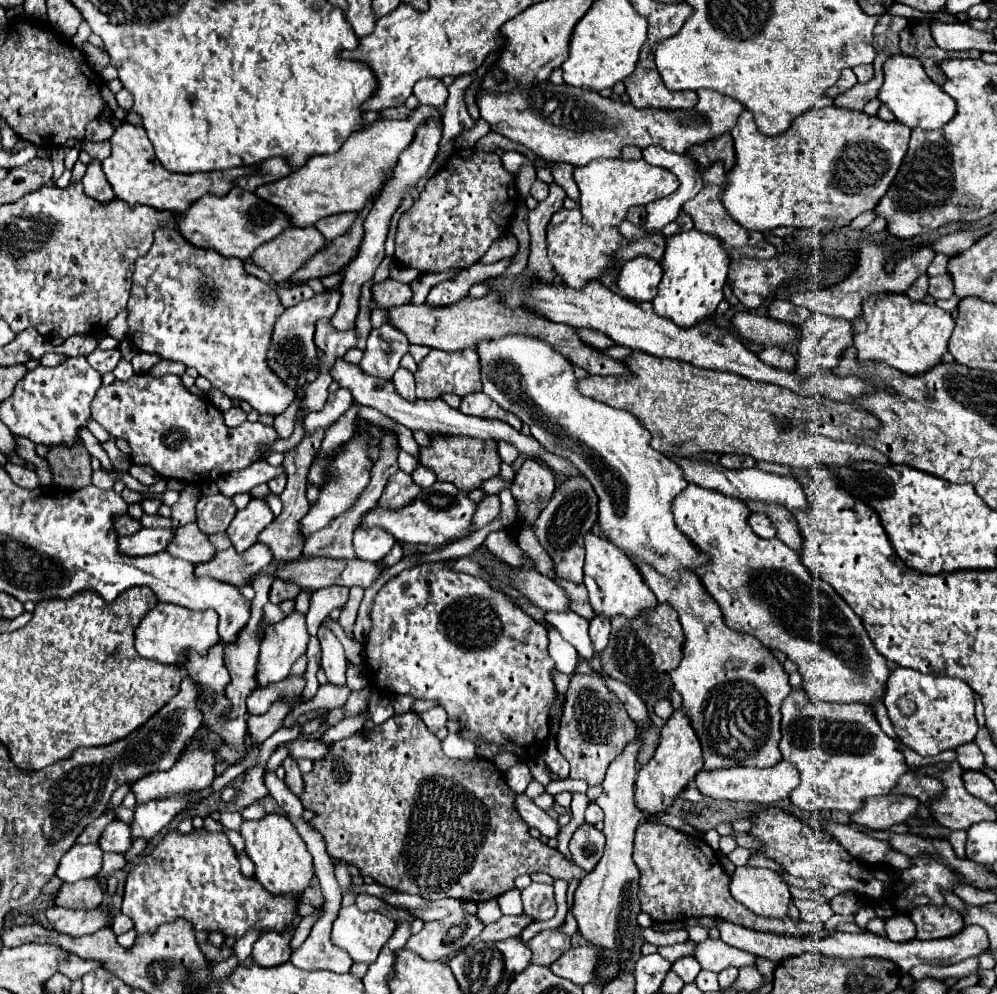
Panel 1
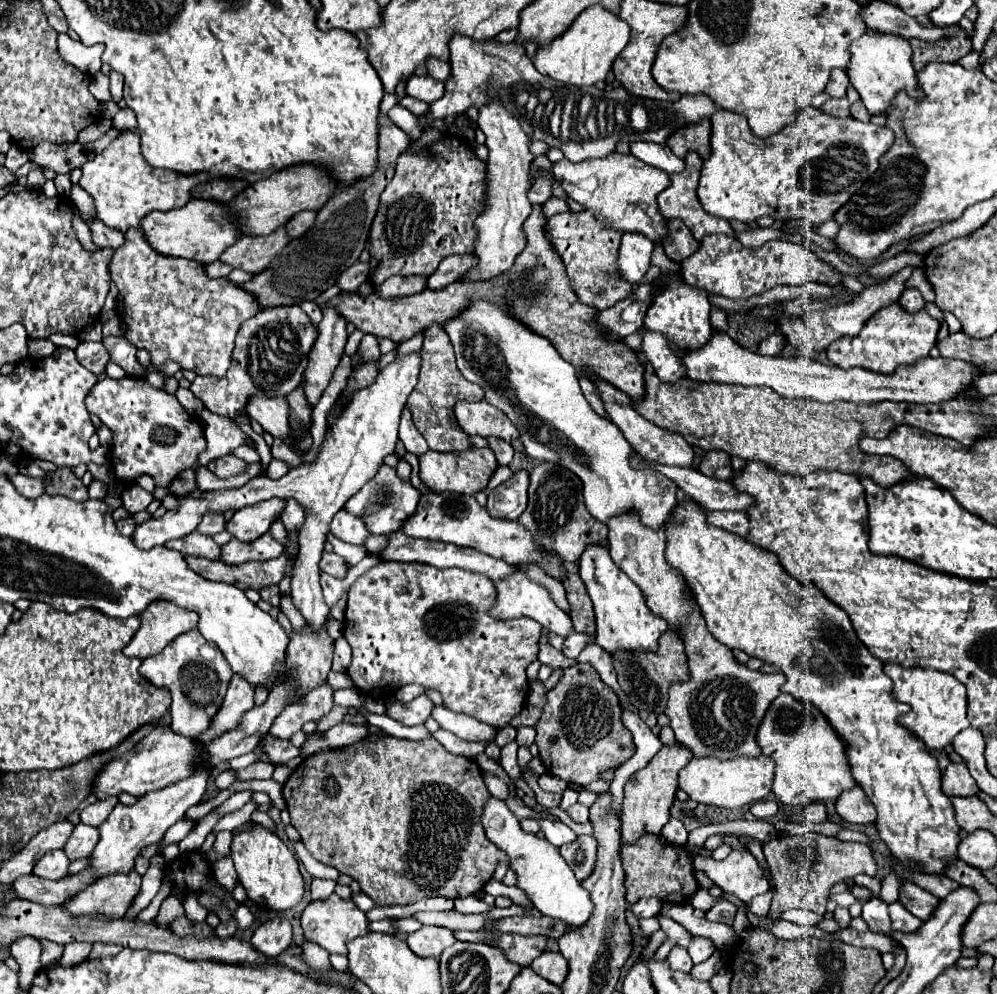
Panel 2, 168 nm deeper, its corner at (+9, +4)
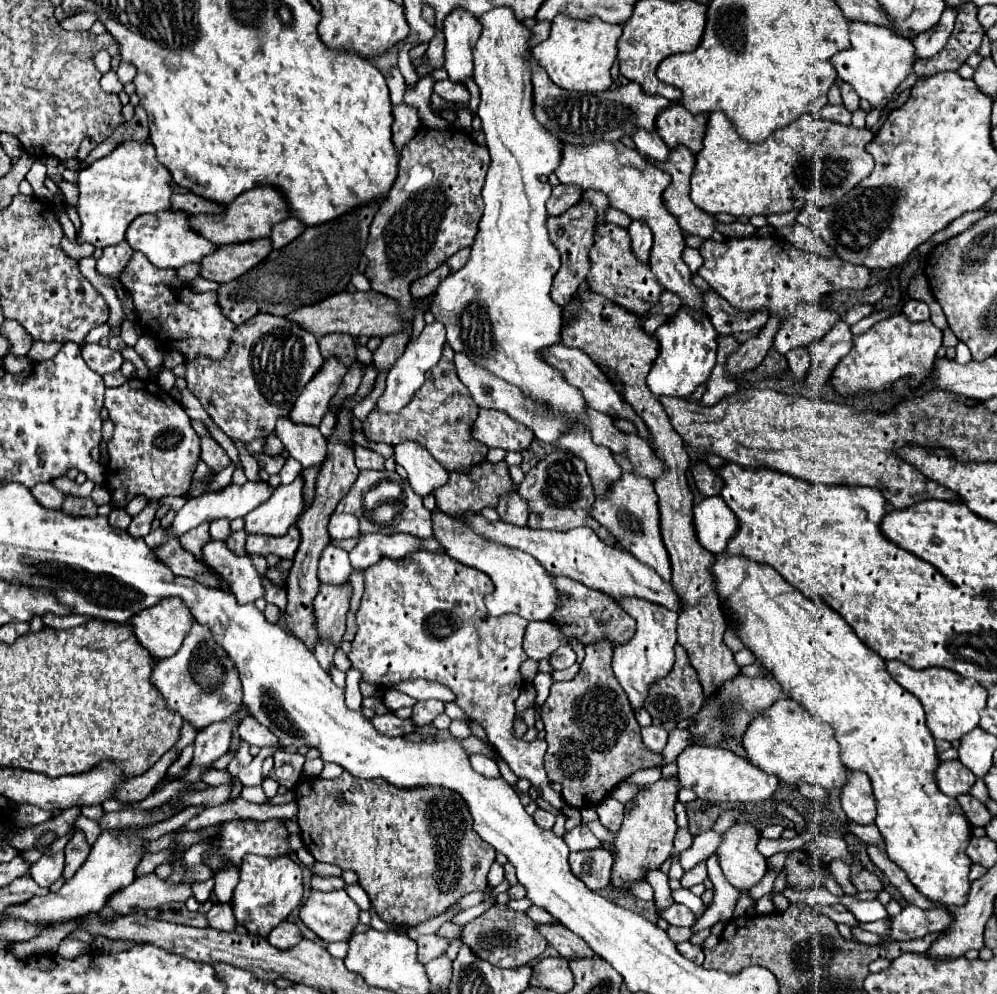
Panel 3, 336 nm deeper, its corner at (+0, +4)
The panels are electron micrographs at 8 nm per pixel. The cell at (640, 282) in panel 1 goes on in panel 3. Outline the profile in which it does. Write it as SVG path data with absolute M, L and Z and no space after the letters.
M632 221L628 227L630 239L632 239L632 249L636 257L644 263L648 263L648 253L652 249L652 231L646 225L646 221Z

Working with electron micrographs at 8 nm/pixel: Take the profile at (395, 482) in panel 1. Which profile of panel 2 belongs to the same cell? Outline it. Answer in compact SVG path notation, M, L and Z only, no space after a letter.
M381 465L379 473L371 481L367 481L367 485L363 485L363 489L355 493L355 497L351 497L345 503L345 511L363 519L367 523L367 529L371 529L373 535L383 535L383 533L397 531L399 525L409 517L409 513L415 513L419 497L421 493L409 481L399 479L393 467Z

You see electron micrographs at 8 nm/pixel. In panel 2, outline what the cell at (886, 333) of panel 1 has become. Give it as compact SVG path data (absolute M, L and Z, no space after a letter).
M891 303L875 313L855 337L841 337L827 349L827 357L841 369L863 367L875 373L893 373L899 365L913 365L935 347L939 333L939 321L933 319L925 309L919 313L907 313L899 303Z

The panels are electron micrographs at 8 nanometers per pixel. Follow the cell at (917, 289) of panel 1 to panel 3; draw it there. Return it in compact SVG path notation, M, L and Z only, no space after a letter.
M906 301L902 307L902 313L912 321L912 323L920 323L920 321L928 321L930 319L930 311L926 303L920 301Z

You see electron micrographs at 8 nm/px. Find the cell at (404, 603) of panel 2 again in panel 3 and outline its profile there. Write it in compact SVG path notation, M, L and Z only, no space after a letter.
M422 549L408 553L408 557L402 559L384 557L384 561L378 561L376 565L368 567L364 571L364 587L366 589L362 595L362 605L356 613L358 633L352 641L352 651L348 653L352 667L362 673L362 679L376 683L380 687L388 687L392 683L408 679L428 679L450 687L456 695L456 705L462 707L468 713L468 717L476 719L486 729L496 753L510 765L516 777L524 777L532 785L540 787L542 797L554 809L564 809L564 799L560 797L560 793L552 791L550 781L544 773L542 761L548 747L546 741L520 741L512 729L516 713L514 701L520 695L522 685L520 663L526 659L526 653L522 649L526 621L514 615L488 615L484 595L494 591L490 577L486 573L480 573L478 569L452 561L444 551L440 553Z

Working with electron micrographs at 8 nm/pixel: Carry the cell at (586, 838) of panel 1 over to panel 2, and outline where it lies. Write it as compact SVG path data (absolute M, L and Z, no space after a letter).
M579 835L577 841L559 847L559 851L579 881L591 875L595 867L595 853L597 853L597 841L593 835Z

